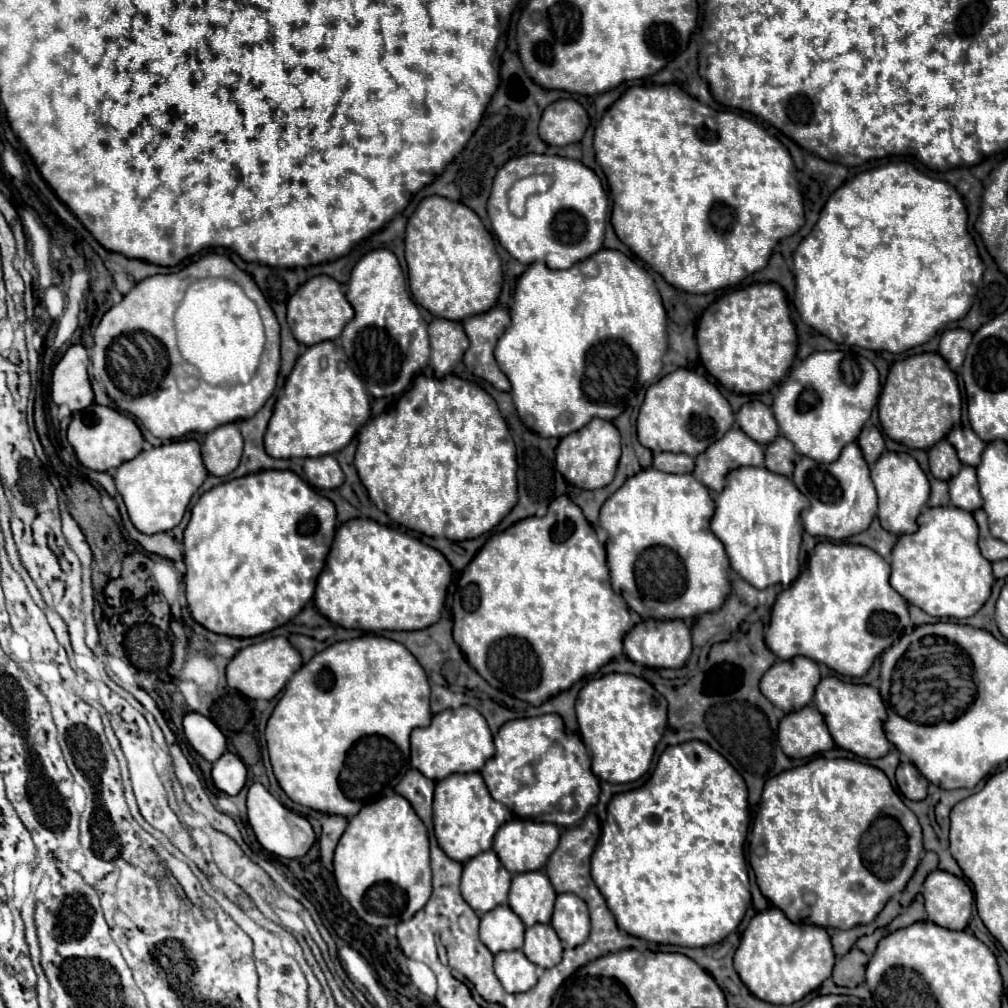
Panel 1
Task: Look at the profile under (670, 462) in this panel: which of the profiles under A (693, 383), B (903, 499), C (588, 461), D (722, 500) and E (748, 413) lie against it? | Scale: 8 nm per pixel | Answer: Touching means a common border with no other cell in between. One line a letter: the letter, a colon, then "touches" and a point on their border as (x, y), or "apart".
A: touches (675, 453)
B: apart
C: apart
D: apart
E: apart

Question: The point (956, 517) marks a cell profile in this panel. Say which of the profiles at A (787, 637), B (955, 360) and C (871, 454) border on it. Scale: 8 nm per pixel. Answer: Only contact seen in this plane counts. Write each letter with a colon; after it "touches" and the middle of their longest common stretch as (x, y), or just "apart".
A: touches (893, 587)
B: apart
C: apart

